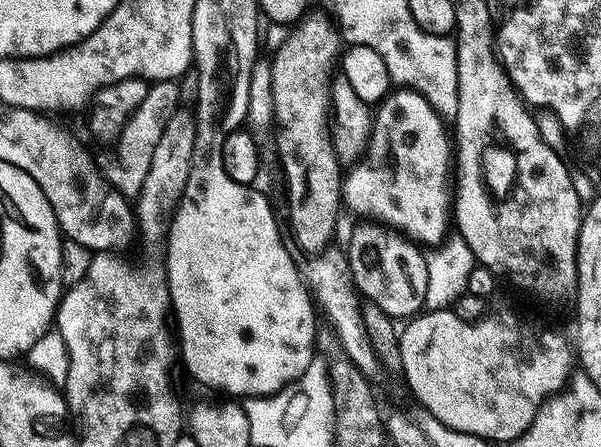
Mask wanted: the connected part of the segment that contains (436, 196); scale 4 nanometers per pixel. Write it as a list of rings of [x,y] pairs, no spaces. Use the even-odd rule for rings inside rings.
[[[397,88],[395,91],[389,92],[388,96],[385,97],[383,101],[379,102],[374,109],[374,116],[372,118],[372,133],[376,136],[376,141],[374,141],[376,145],[374,145],[374,157],[368,157],[372,160],[370,171],[366,171],[366,173],[364,173],[364,167],[362,167],[362,169],[358,168],[358,171],[354,171],[356,173],[354,177],[350,175],[350,179],[342,179],[342,201],[346,206],[346,209],[349,209],[349,211],[352,213],[357,213],[357,215],[360,216],[360,219],[375,219],[377,222],[383,223],[403,233],[405,237],[417,243],[423,243],[425,246],[428,244],[428,247],[439,246],[441,242],[445,240],[446,234],[449,232],[449,230],[447,231],[448,225],[450,229],[450,174],[454,169],[454,145],[450,140],[449,126],[447,129],[447,127],[444,125],[447,125],[445,118],[441,117],[439,113],[435,113],[430,107],[430,103],[426,103],[426,99],[422,99],[422,95],[418,95],[412,89]],[[380,135],[382,135],[382,137],[386,137],[388,142],[396,141],[396,143],[402,143],[400,167],[404,167],[404,169],[400,169],[400,171],[398,171],[398,175],[396,175],[396,181],[398,181],[398,183],[394,181],[394,185],[386,185],[386,179],[384,179],[384,185],[380,185],[380,183],[382,183],[380,173],[378,173],[378,175],[372,175],[372,171],[374,171],[374,173],[376,173],[376,171],[390,171],[390,164],[388,165],[388,169],[380,165],[380,163],[382,163],[382,161],[380,161],[382,157],[380,157],[380,149],[376,149],[376,147],[380,147]],[[402,173],[406,173],[410,179],[398,179],[398,177],[402,177]]]

